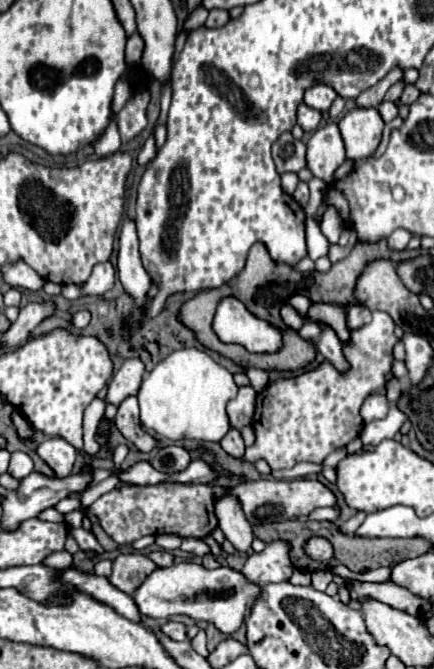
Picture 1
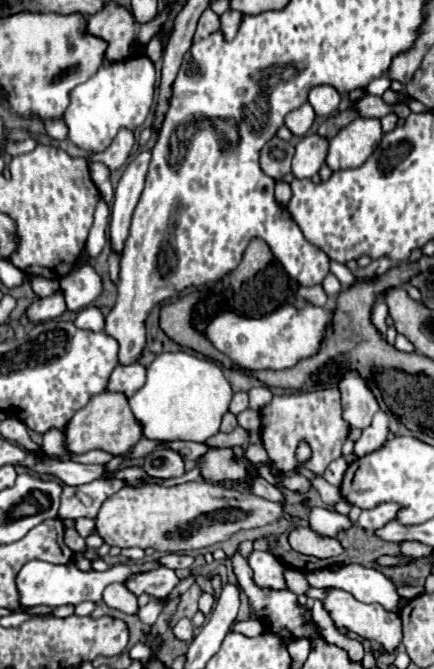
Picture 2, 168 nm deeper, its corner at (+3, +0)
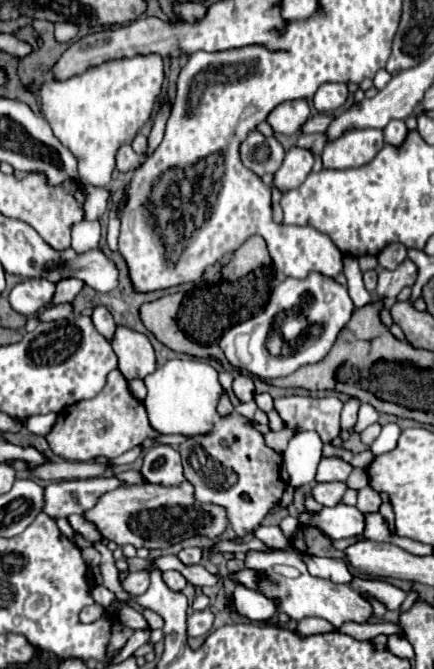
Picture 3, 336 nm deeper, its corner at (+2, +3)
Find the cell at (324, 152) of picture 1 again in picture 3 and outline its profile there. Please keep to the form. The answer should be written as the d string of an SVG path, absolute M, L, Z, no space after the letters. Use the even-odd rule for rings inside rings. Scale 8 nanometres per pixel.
M291 147L285 155L285 161L281 169L275 173L275 187L281 191L289 191L299 187L307 175L311 173L311 167L315 163L315 155L307 153L307 149L295 149Z

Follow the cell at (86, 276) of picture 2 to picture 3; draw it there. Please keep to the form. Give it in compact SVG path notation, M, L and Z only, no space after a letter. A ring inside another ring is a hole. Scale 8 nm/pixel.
M63 303L63 305L51 305L47 307L47 311L43 315L39 315L41 321L57 321L57 319L65 319L67 315L73 313L71 303Z

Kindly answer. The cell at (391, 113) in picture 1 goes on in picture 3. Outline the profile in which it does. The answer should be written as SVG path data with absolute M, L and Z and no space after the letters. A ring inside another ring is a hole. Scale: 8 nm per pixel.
M399 119L399 121L389 121L389 123L387 123L387 129L383 129L383 133L385 133L385 143L401 145L401 143L405 141L407 127L405 127L403 119Z

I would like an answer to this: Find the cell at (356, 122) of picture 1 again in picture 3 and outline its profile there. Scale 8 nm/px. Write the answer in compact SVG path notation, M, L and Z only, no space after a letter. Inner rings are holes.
M347 129L339 141L329 141L323 149L325 169L351 169L369 163L385 145L381 129Z

